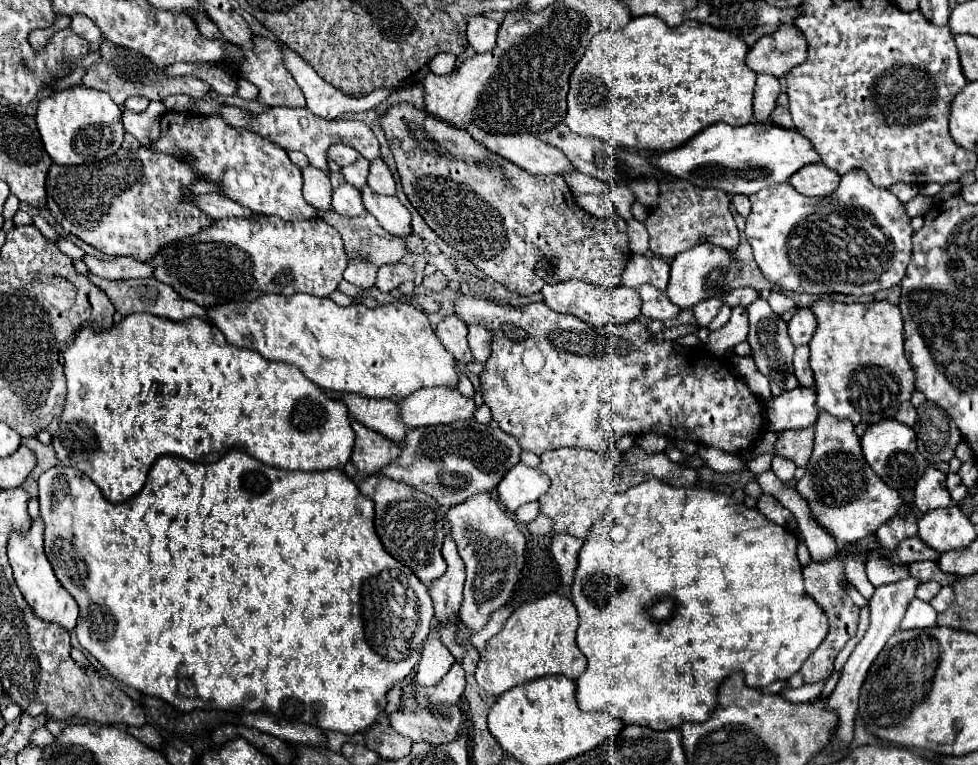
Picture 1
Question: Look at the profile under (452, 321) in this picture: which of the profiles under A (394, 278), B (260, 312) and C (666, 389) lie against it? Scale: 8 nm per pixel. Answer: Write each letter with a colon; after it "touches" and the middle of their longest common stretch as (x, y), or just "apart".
A: apart
B: touches (445, 348)
C: touches (461, 317)

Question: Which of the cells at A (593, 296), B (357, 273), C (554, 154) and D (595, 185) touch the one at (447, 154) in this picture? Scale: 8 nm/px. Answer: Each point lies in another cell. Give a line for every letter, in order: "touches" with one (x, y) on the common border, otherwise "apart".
A: touches (579, 280)
B: apart
C: touches (506, 159)
D: touches (567, 184)

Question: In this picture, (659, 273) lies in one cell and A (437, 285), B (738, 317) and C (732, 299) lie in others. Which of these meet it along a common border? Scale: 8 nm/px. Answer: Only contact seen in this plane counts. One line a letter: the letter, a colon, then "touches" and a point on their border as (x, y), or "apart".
A: apart
B: apart
C: apart

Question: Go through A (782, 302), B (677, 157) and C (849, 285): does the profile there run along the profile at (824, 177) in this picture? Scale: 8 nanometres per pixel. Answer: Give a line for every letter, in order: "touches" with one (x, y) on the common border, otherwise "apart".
A: apart
B: touches (802, 167)
C: touches (811, 196)

